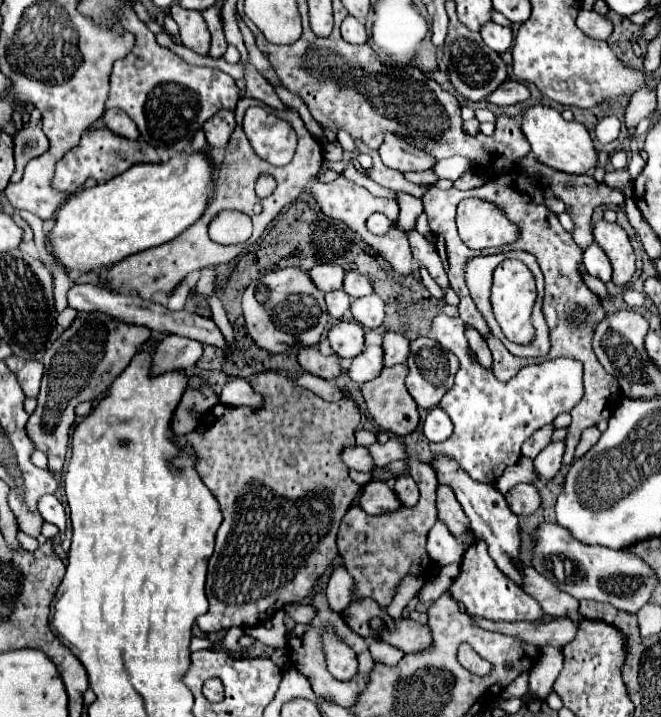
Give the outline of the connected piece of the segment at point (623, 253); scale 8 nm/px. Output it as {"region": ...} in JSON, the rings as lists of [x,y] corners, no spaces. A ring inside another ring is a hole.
{"region":[[[599,220],[593,224],[593,238],[613,264],[613,282],[623,286],[635,272],[635,254],[627,232],[619,224]]]}

